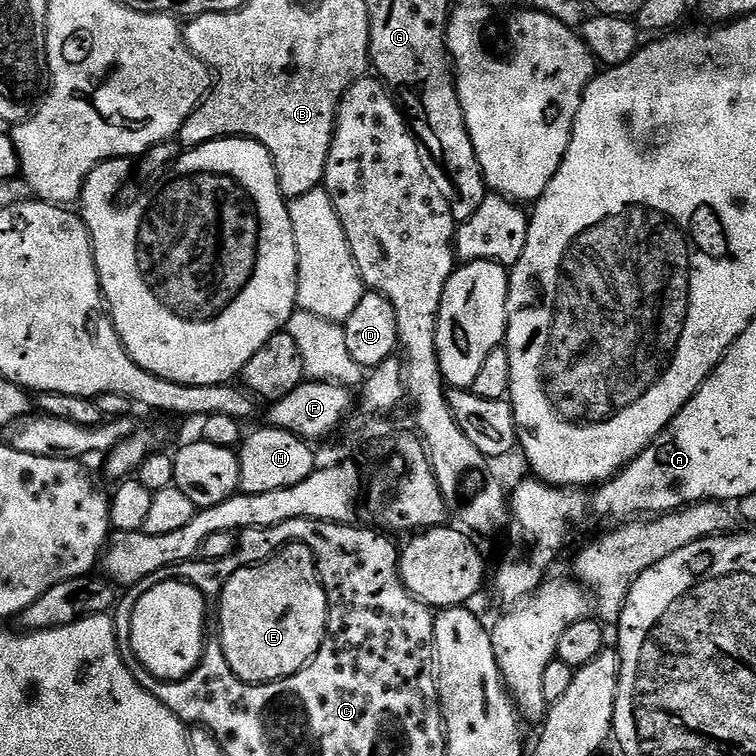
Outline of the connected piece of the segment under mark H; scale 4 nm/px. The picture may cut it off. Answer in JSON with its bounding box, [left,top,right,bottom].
[238,426,318,494]

